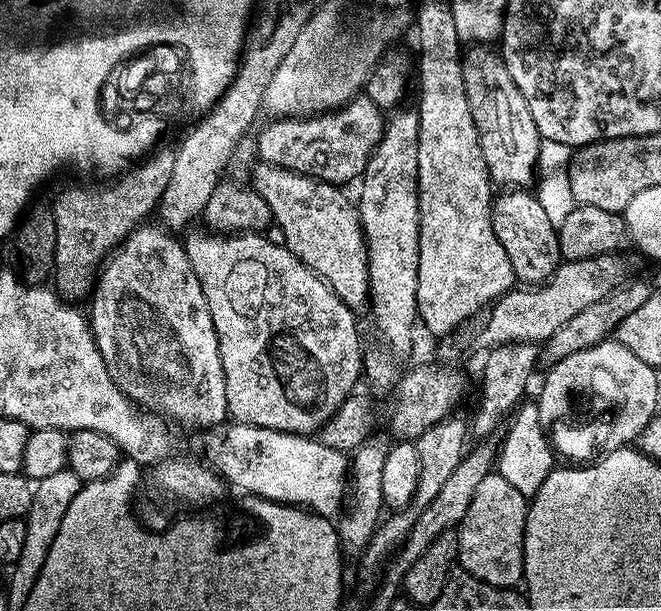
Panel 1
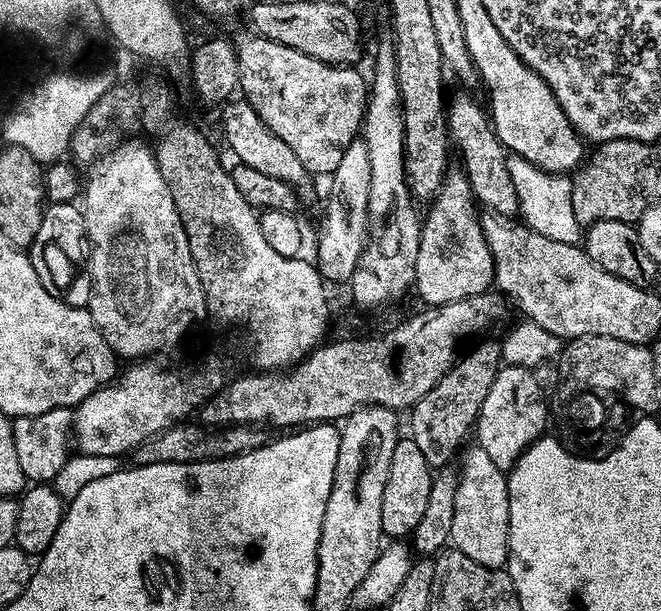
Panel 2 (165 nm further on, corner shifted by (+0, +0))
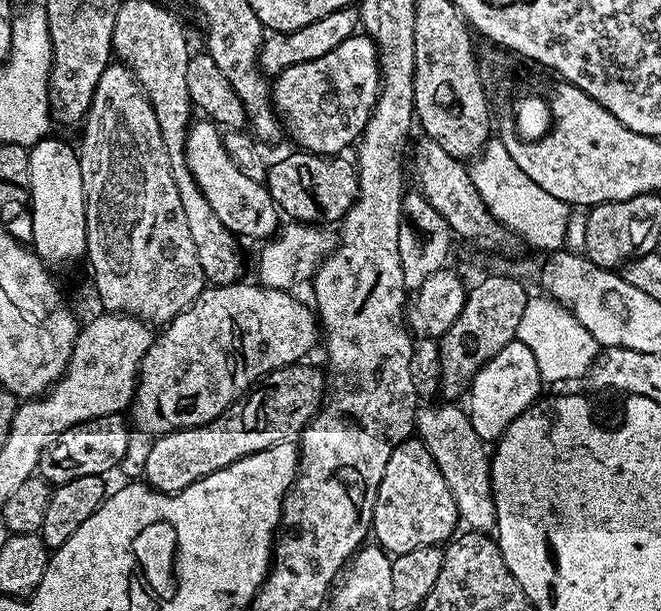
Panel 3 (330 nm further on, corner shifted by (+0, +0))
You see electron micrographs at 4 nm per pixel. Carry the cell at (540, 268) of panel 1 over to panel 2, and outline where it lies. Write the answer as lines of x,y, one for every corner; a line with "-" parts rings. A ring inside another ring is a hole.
456,96
447,101
448,135
451,143
460,151
462,171
466,174
472,195
487,211
500,216
515,217
520,211
519,196
514,188
514,181
507,169
509,151
498,138
489,113
472,96
-
484,111
484,112
483,112
-
485,204
485,205
484,205

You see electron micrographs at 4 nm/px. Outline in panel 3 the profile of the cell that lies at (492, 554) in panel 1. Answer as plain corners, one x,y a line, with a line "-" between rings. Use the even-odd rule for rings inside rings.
452,402
421,405
416,412
416,429
431,457
438,462
446,484
450,486
463,525
471,531
491,533
496,526
491,457
485,441
475,433
467,411

